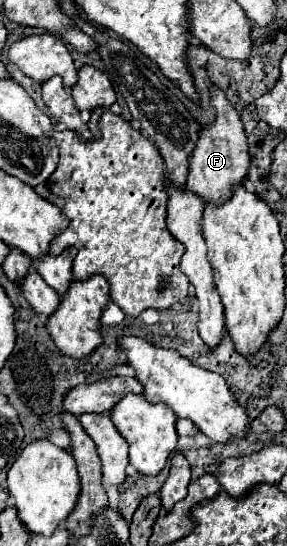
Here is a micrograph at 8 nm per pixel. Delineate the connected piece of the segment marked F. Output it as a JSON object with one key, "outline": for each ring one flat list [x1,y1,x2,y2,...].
{"outline":[[211,88,211,106,215,108,213,124,207,124,199,132,199,140,193,148,193,156,189,156,189,176,187,186,191,192,199,194,203,202,221,204,221,200,229,198,229,188,233,184,243,182,249,168,249,150,247,136,243,132,243,124,235,108,227,102,221,88]]}

